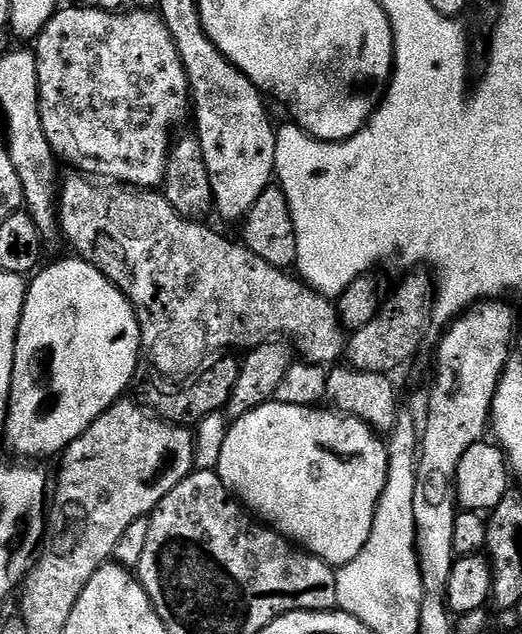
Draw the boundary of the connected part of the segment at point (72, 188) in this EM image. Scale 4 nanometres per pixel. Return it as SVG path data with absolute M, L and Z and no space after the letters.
M74 174L66 185L61 185L58 222L61 235L66 235L67 242L78 251L75 253L95 264L100 274L128 298L140 326L145 359L147 356L155 370L166 376L201 373L234 350L230 348L251 350L275 338L288 338L307 364L332 366L345 355L348 336L331 297L314 291L297 275L264 262L260 254L252 254L245 244L233 244L216 229L209 228L209 223L184 218L172 210L161 191L95 182L85 175Z

